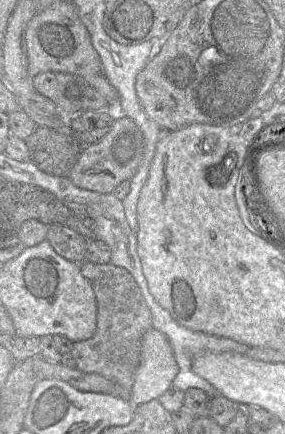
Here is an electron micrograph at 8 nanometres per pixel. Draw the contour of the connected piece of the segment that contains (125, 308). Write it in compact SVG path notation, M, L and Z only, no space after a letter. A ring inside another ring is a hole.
M83 261L80 263L80 270L94 290L97 304L97 328L91 338L74 342L70 353L76 362L77 369L82 372L96 373L108 378L115 383L112 395L130 400L135 373L141 359L142 337L147 330L152 328L151 311L135 279L125 268L115 266L111 263L96 264Z

